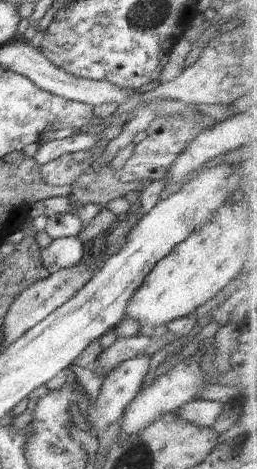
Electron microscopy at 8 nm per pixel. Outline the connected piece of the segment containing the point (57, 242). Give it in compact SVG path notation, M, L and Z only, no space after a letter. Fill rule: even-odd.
M77 236L53 239L50 245L40 252L43 266L49 274L78 264L82 255L84 248Z

